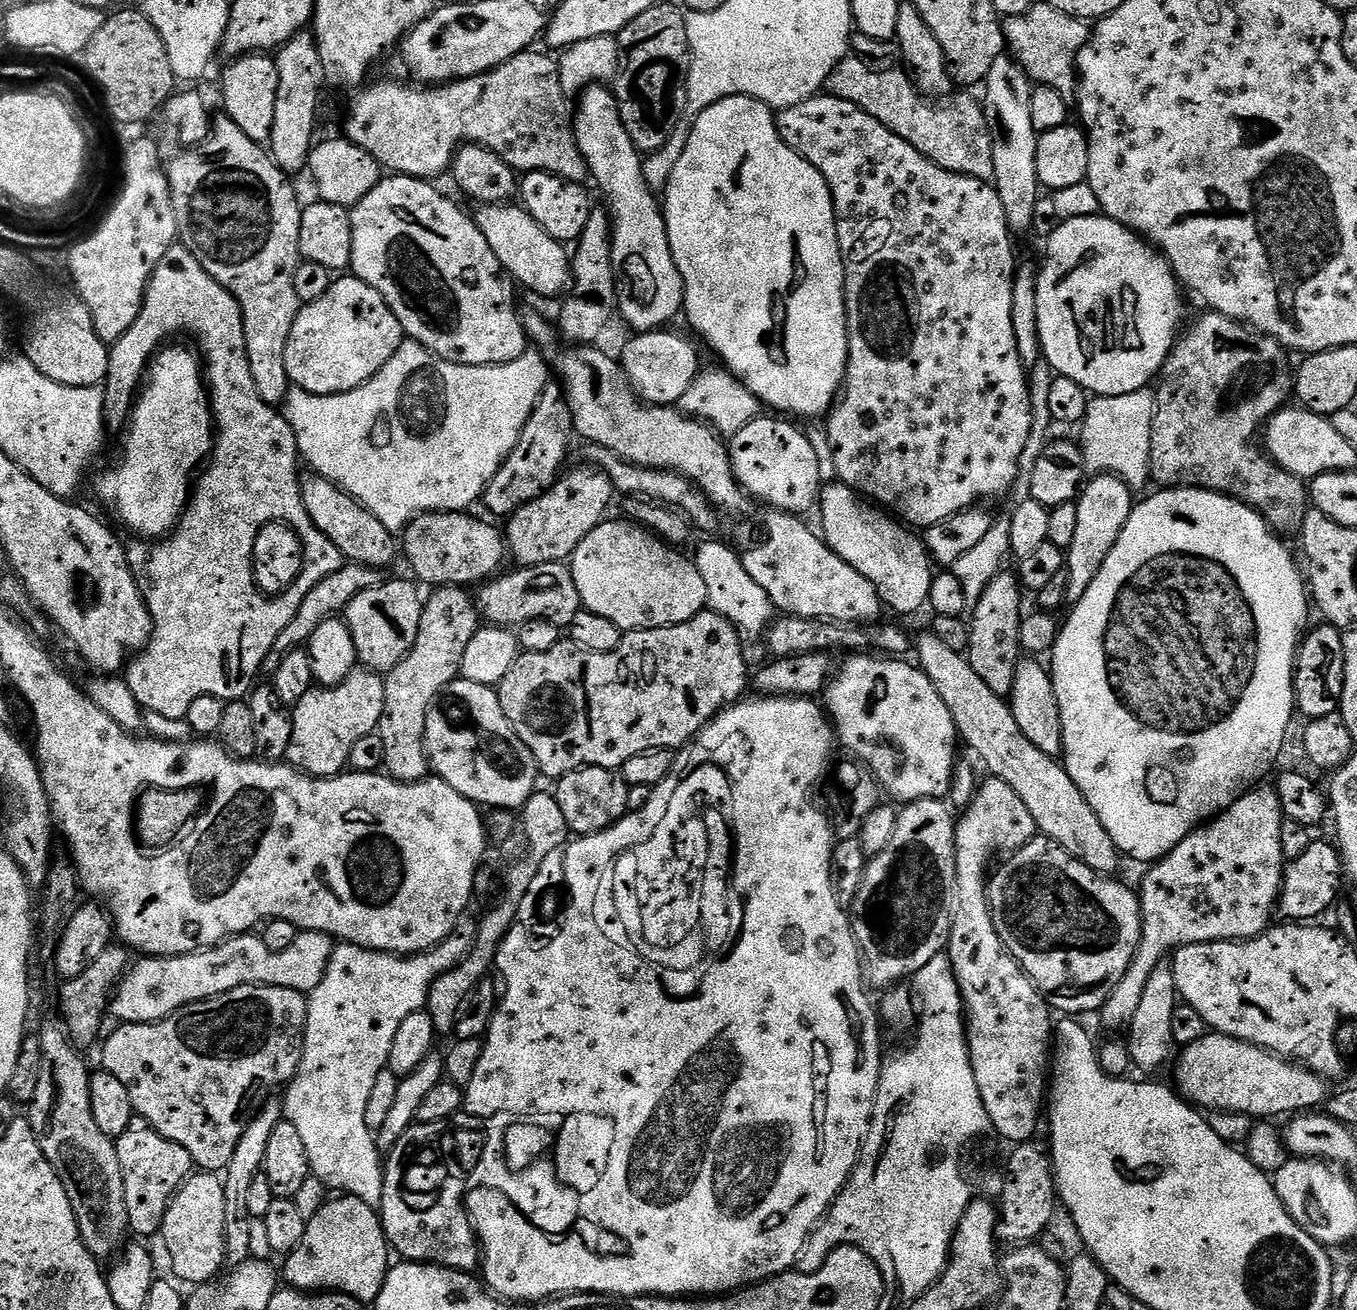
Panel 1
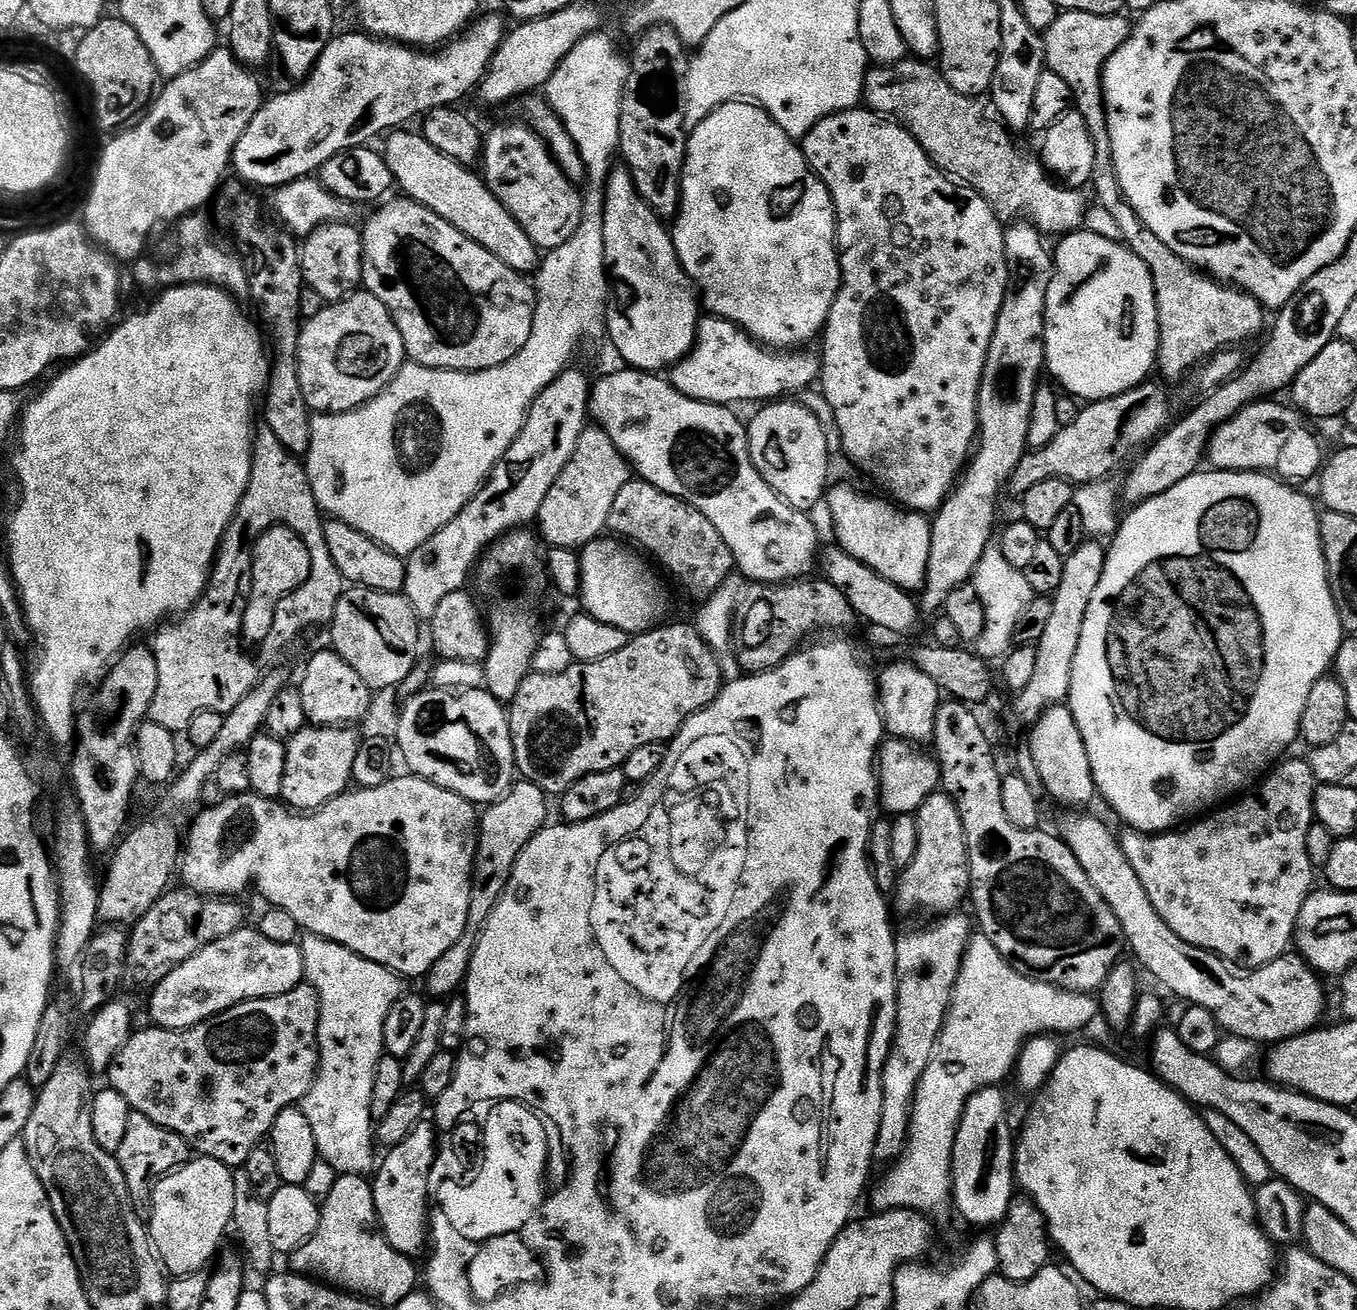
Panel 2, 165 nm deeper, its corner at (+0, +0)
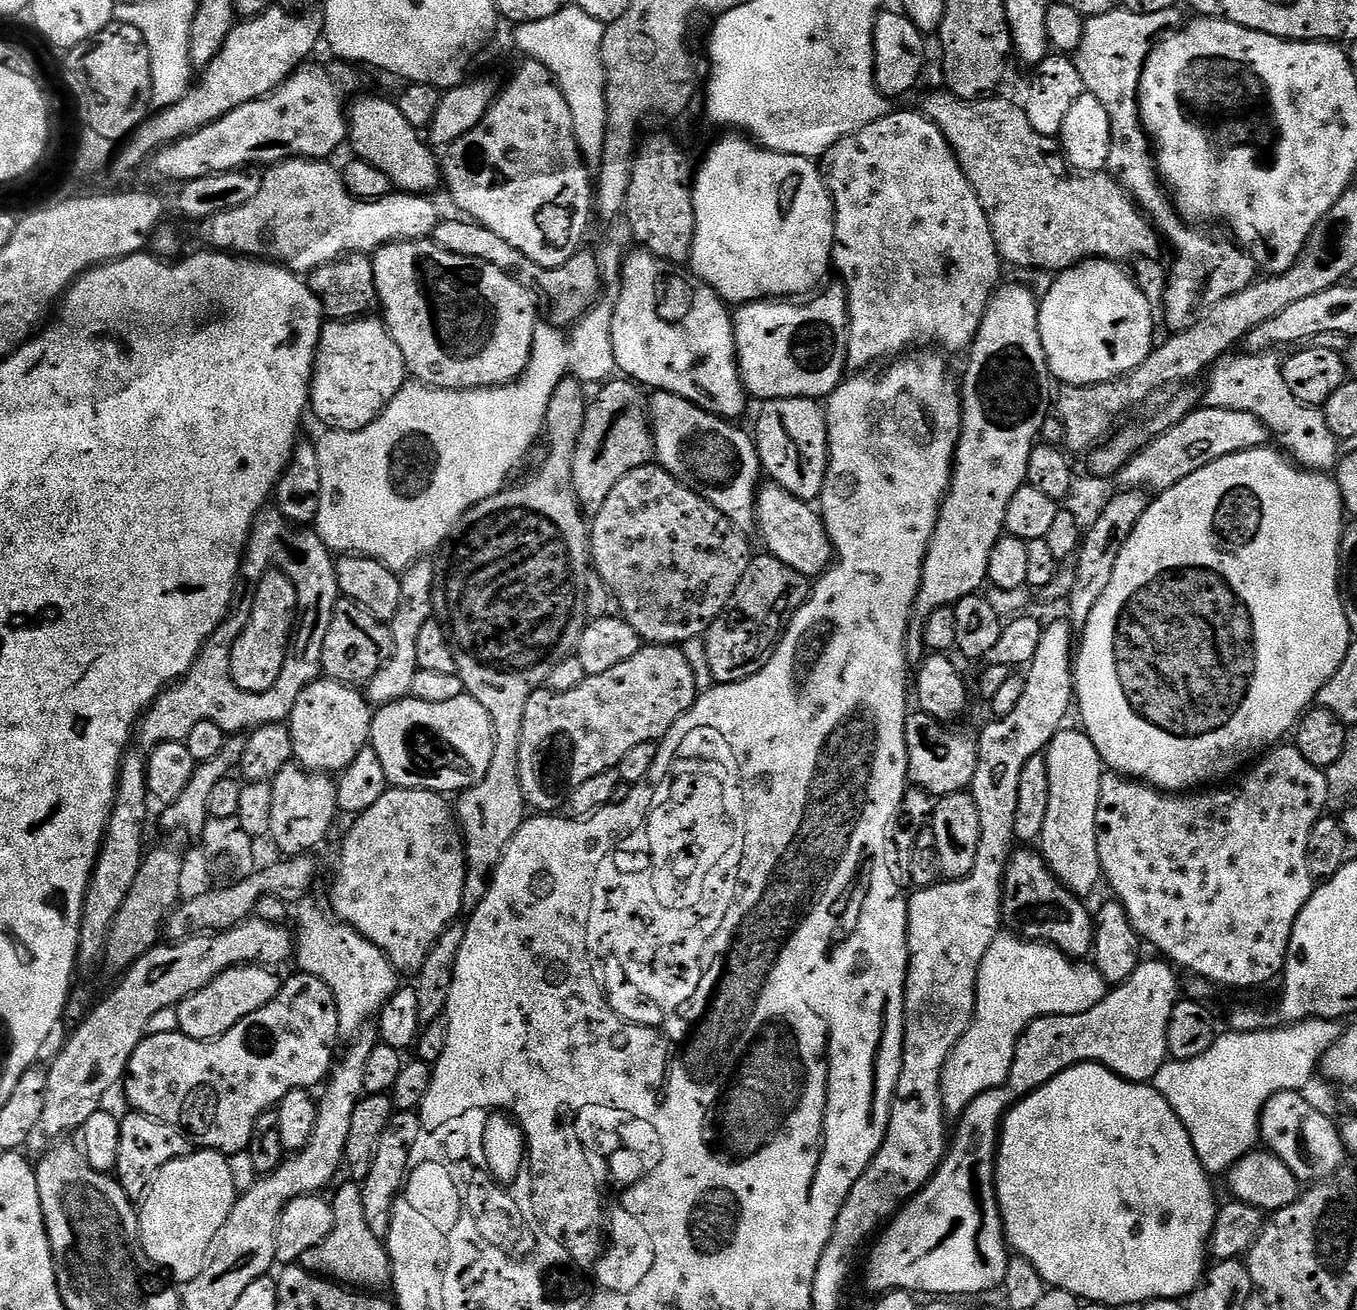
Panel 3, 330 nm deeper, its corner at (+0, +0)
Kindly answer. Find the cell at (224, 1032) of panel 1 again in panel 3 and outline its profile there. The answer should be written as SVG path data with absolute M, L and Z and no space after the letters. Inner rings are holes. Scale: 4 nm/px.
M305 972L295 974L280 985L280 993L262 1010L242 1018L217 1040L195 1040L177 1030L166 1034L145 1035L128 1063L122 1089L129 1109L166 1122L192 1137L201 1149L220 1153L243 1153L250 1142L254 1122L266 1111L275 1109L290 1090L315 1089L327 1081L338 1056L336 1043L342 1040L338 1026L338 1006L326 982Z

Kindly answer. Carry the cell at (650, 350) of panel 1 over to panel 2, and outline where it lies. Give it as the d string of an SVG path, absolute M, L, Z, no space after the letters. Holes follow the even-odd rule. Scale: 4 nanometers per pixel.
M704 314L700 317L700 323L696 326L696 344L691 352L670 369L670 382L686 398L701 400L707 404L723 404L725 406L737 406L747 400L764 400L760 402L776 402L781 398L788 398L793 394L799 394L811 389L820 378L821 357L812 352L803 354L785 354L783 351L769 350L765 345L755 341L743 328L734 322L730 322L721 316Z

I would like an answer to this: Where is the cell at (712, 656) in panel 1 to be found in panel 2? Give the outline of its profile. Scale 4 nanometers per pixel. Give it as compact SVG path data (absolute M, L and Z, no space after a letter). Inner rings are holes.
M665 623L663 626L655 627L651 632L633 635L618 654L610 654L610 658L598 658L597 660L585 660L583 662L574 662L562 674L538 674L532 672L518 686L518 694L510 701L510 707L507 709L508 725L512 731L512 741L514 742L514 754L516 755L516 767L519 775L523 779L529 780L531 784L536 784L546 794L563 794L578 782L578 778L586 778L586 774L594 774L602 770L619 768L634 754L634 750L639 750L642 746L651 744L664 744L670 742L682 730L682 726L696 712L708 708L716 703L717 696L722 692L722 677L720 675L720 663L718 658L706 646L706 642L700 636L700 632L691 623L671 624Z

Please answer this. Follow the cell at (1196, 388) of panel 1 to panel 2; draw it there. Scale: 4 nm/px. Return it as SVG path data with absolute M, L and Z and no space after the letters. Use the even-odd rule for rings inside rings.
M1061 11L1056 17L1054 26L1042 34L1044 41L1044 63L1047 71L1058 74L1062 82L1070 88L1074 97L1074 108L1086 120L1090 138L1094 140L1094 174L1090 191L1096 195L1095 203L1100 205L1116 220L1122 230L1122 242L1142 262L1152 275L1152 289L1158 306L1158 326L1160 341L1156 355L1156 368L1165 376L1163 379L1180 380L1184 375L1204 363L1209 356L1224 348L1244 346L1260 331L1266 328L1264 315L1266 309L1248 292L1242 292L1192 267L1153 234L1134 214L1118 186L1118 176L1114 170L1114 160L1110 150L1110 136L1106 126L1104 109L1104 87L1102 74L1104 63L1122 46L1130 31L1127 15L1099 16L1085 12Z

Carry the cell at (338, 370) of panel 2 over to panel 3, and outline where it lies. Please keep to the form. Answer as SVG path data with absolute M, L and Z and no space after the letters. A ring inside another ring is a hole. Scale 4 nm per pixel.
M380 318L333 320L320 332L308 402L325 429L334 432L362 430L382 414L385 406L402 390L409 375L398 342Z

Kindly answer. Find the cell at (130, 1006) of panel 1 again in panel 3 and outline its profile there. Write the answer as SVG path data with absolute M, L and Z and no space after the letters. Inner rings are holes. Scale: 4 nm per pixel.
M259 962L239 964L214 978L214 982L186 998L176 1008L179 1031L195 1040L217 1040L230 1026L242 1022L246 1014L262 1010L266 1002L273 1000L280 993L281 977L276 977L271 967Z

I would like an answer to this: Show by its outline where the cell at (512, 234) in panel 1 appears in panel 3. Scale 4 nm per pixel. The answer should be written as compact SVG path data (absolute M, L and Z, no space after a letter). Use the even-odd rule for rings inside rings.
M376 96L355 100L351 101L346 112L348 140L356 151L353 153L359 159L370 162L370 166L378 166L378 170L382 170L382 174L386 174L386 178L392 181L399 191L409 194L432 194L436 184L438 188L442 180L438 156L431 152L433 149L425 143L421 133L412 128L406 118L402 118L399 103L392 101L391 104L390 101L379 100Z

